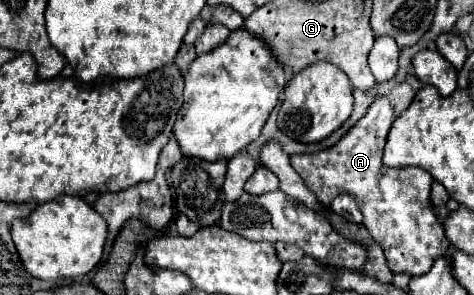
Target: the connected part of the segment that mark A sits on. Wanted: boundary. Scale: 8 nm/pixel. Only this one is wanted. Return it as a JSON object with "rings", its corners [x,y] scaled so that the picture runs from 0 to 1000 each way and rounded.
{"rings":[[[791,336],[766,403],[698,505],[614,532],[614,559],[635,593],[643,627],[694,702],[698,681],[732,654],[766,715],[766,763],[783,803],[808,837],[821,912],[829,925],[859,925],[867,939],[897,932],[922,871],[947,851],[939,776],[926,756],[905,654],[914,600],[897,573],[829,580],[808,566],[808,498],[816,451],[833,410],[821,336]]]}

